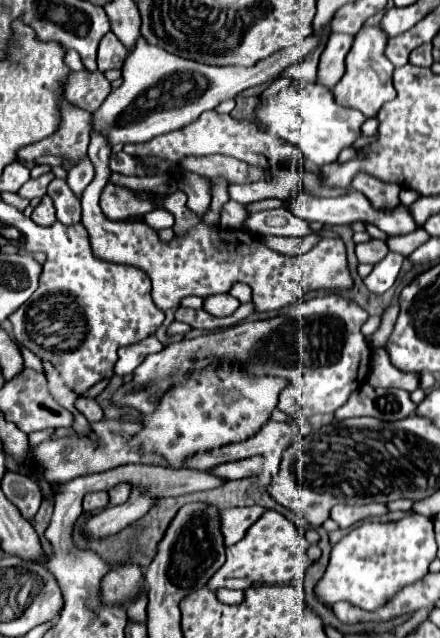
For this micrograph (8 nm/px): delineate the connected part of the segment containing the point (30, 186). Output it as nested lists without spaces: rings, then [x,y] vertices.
[[[44,173],[42,177],[30,179],[28,183],[24,183],[24,187],[22,187],[18,193],[24,195],[24,197],[28,197],[28,199],[44,197],[44,195],[46,195],[46,189],[48,189],[48,185],[50,185],[52,179],[54,179],[54,173]]]

